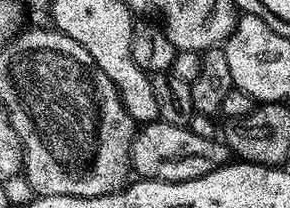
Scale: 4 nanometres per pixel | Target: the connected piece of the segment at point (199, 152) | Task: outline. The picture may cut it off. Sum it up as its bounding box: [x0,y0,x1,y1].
[130,119,231,181]

